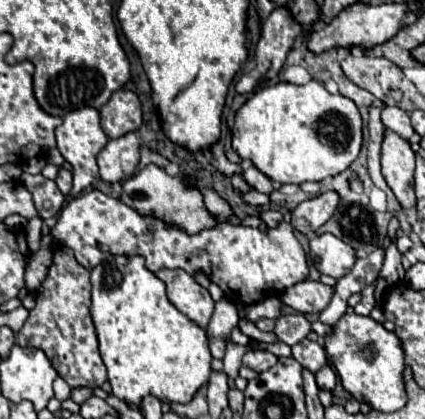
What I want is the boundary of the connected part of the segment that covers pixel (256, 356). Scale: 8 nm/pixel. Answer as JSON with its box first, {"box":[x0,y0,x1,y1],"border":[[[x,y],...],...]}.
{"box":[242,351,278,373],"border":[[[248,351],[248,353],[242,357],[242,365],[254,369],[256,373],[262,373],[262,371],[270,369],[270,367],[277,362],[278,357],[272,355],[272,353],[268,353],[268,351]]]}

